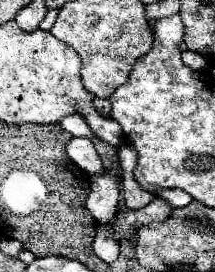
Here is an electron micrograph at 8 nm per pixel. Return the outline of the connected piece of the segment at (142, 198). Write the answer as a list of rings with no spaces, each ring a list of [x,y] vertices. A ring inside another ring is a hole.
[[[132,173],[122,175],[122,177],[124,177],[124,201],[126,201],[128,209],[142,209],[144,205],[148,205],[154,199],[154,195],[150,195],[142,187],[138,187]]]

